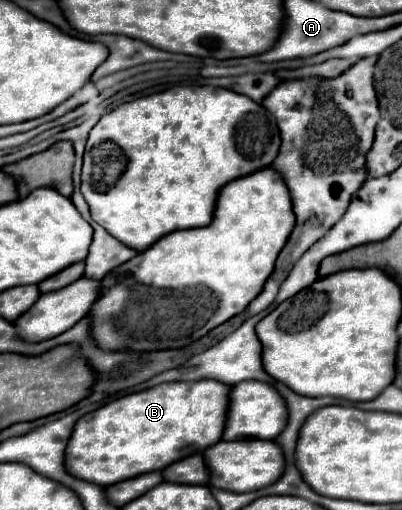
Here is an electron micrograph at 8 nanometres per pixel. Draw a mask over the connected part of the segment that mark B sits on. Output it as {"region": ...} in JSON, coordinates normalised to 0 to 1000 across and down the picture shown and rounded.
{"region":[[[507,743],[498,751],[403,751],[398,759],[279,782],[189,825],[159,888],[164,924],[189,939],[249,955],[269,955],[279,947],[299,947],[308,939],[328,939],[358,927],[403,924],[433,904],[448,904],[483,888],[502,888],[527,869],[542,869],[557,845],[562,798],[567,759],[557,759],[557,751],[527,751],[522,743]]]}

